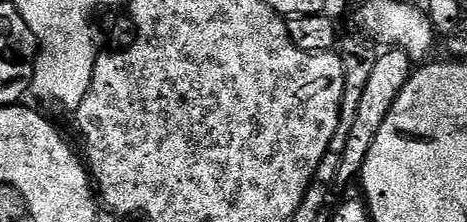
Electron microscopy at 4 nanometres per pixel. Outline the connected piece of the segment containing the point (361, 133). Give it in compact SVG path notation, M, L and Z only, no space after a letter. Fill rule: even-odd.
M394 47L380 52L375 57L372 75L370 75L369 81L365 83L364 94L361 95L360 105L353 113L355 122L352 123L351 130L347 133L347 142L343 145L343 158L338 158L337 161L338 180L351 181L354 177L356 180L360 176L365 155L375 138L375 133L383 122L385 115L391 110L397 95L403 89L404 83L407 81L412 69L413 62L411 58L406 53L402 53Z

